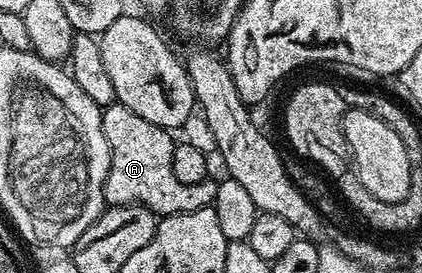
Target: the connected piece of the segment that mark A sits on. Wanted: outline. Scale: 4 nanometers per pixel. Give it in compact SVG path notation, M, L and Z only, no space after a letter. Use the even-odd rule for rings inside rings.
M122 102L102 109L101 123L109 141L109 171L105 181L105 201L109 206L146 206L152 214L182 214L212 206L217 182L206 180L199 184L179 184L171 169L175 138L170 131L135 116Z

